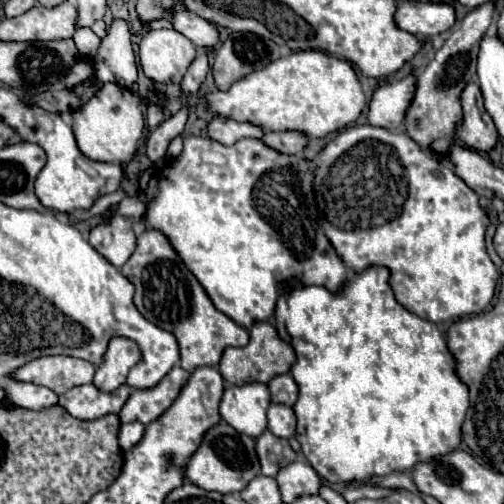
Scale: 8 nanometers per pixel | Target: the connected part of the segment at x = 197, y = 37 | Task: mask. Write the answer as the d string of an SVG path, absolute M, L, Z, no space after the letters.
M185 9L173 11L171 23L179 33L183 33L197 47L215 47L219 43L217 27L203 17L197 17L191 11Z

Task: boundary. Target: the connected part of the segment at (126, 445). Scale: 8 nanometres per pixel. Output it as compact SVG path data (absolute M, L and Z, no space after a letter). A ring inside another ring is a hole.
M141 423L122 424L119 429L119 447L123 451L129 451L133 445L139 443L139 439L143 437L145 425Z

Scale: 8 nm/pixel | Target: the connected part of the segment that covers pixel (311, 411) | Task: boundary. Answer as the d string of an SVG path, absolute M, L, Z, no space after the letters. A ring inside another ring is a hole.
M369 267L361 275L355 275L351 283L345 285L341 293L329 293L325 287L303 287L285 291L277 299L275 309L275 321L277 321L277 333L283 341L289 341L297 353L297 361L291 367L291 375L299 385L299 399L295 409L297 415L297 441L301 443L303 455L311 463L311 467L329 483L369 483L371 477L389 475L393 471L411 471L417 463L431 461L439 455L447 455L455 451L461 443L461 425L465 421L465 411L469 407L469 387L459 379L457 375L457 363L453 353L449 351L445 339L441 337L439 329L427 321L417 317L415 313L409 313L403 305L397 303L393 297L393 291L389 287L389 271L385 267Z

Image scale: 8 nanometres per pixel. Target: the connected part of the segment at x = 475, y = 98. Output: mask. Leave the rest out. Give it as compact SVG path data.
M469 83L461 95L463 105L463 125L457 129L457 137L473 151L489 153L497 141L497 129L489 117L489 113L483 109L483 97L477 87L477 83Z

